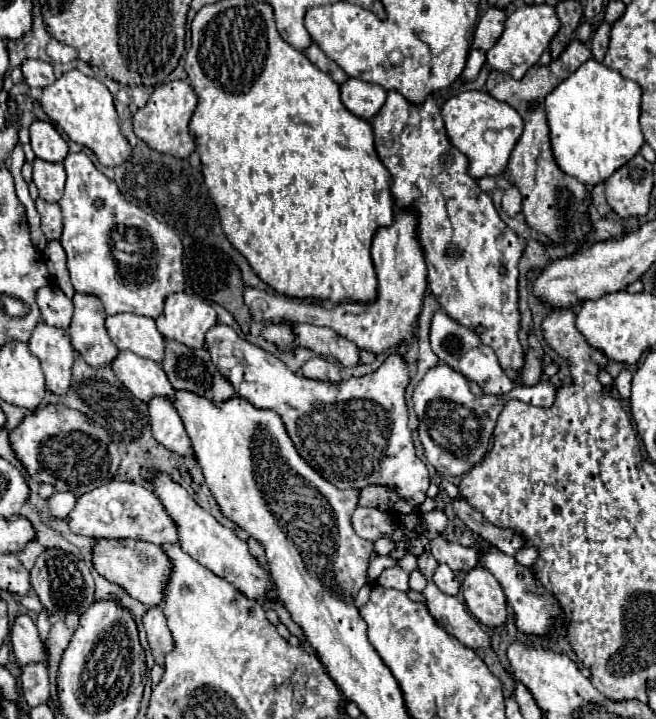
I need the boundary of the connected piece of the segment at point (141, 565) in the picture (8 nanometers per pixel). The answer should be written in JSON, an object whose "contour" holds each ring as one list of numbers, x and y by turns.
{"contour":[[98,539,92,547,92,563,106,581,120,585,146,609,160,605,160,601,164,599,162,591,170,575,170,559,166,557,160,545,138,539]]}

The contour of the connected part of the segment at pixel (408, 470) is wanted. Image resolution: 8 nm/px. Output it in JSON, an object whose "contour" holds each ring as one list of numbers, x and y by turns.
{"contour":[[218,323,206,333,206,347,212,355,212,363,232,383,238,395,242,395,258,409,270,409,280,415,300,457,326,481,330,481,334,487,368,487,368,485,394,487,398,499,388,507,392,517,420,513,422,503,426,501,426,491,430,481,428,481,428,469,416,457,412,445,412,431,408,427,408,407,404,401,404,391,410,379,402,357,390,355,376,373,364,377,350,377,340,383,330,383,330,381,316,381,296,375,278,357,238,337,236,331,228,325]]}

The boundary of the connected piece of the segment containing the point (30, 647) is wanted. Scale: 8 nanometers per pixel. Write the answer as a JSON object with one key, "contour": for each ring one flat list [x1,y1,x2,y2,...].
{"contour":[[18,615,14,619,14,625,12,625,8,637,10,637,18,665,38,663,38,661,46,659,44,643,40,641,36,625,28,615]]}

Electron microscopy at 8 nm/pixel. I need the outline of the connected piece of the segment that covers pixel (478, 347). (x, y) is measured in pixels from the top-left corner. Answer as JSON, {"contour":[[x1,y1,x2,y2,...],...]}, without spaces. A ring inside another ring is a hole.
{"contour":[[436,311,434,319,432,319,430,345,432,345,432,351,438,355,440,361,444,361,454,371,462,373,468,381,478,383,486,395,508,395,514,389,508,373,500,367,498,357,494,355,494,351,488,345,484,345,480,341,478,333,474,329,464,327,458,321,450,319,444,311]]}

